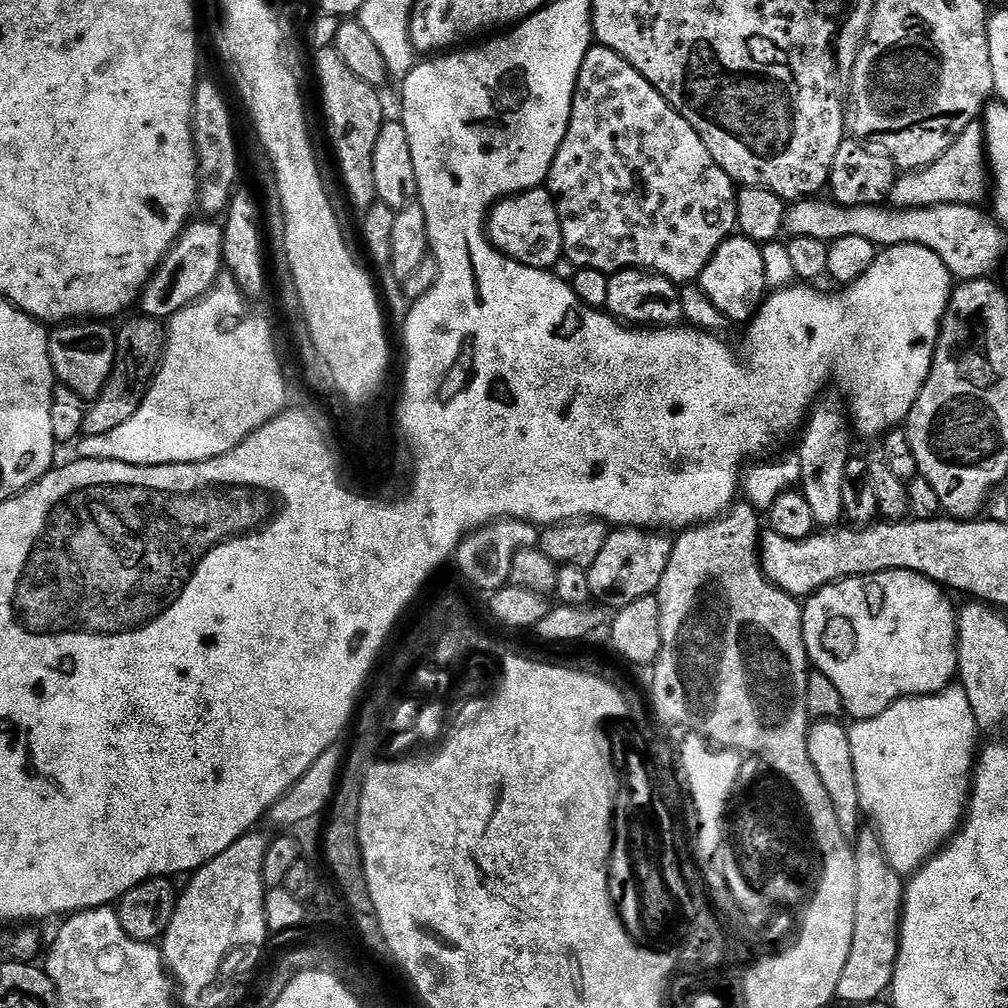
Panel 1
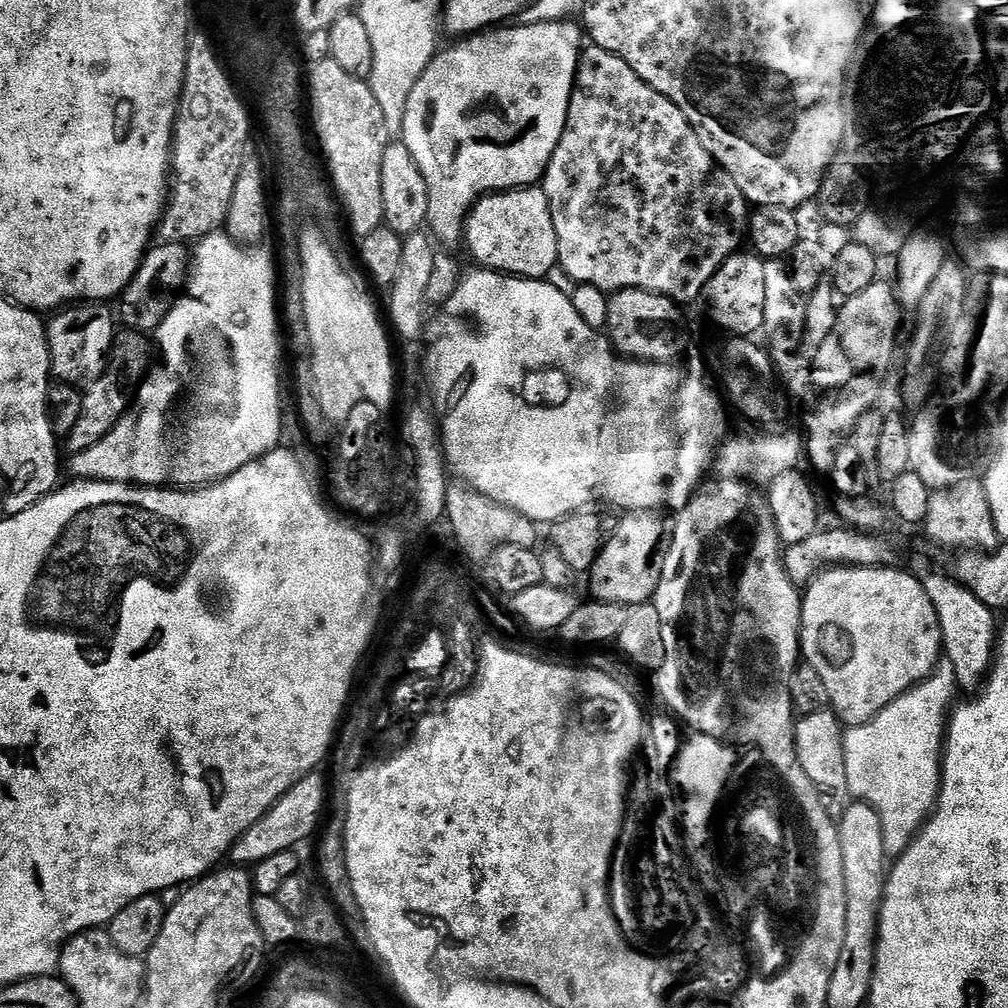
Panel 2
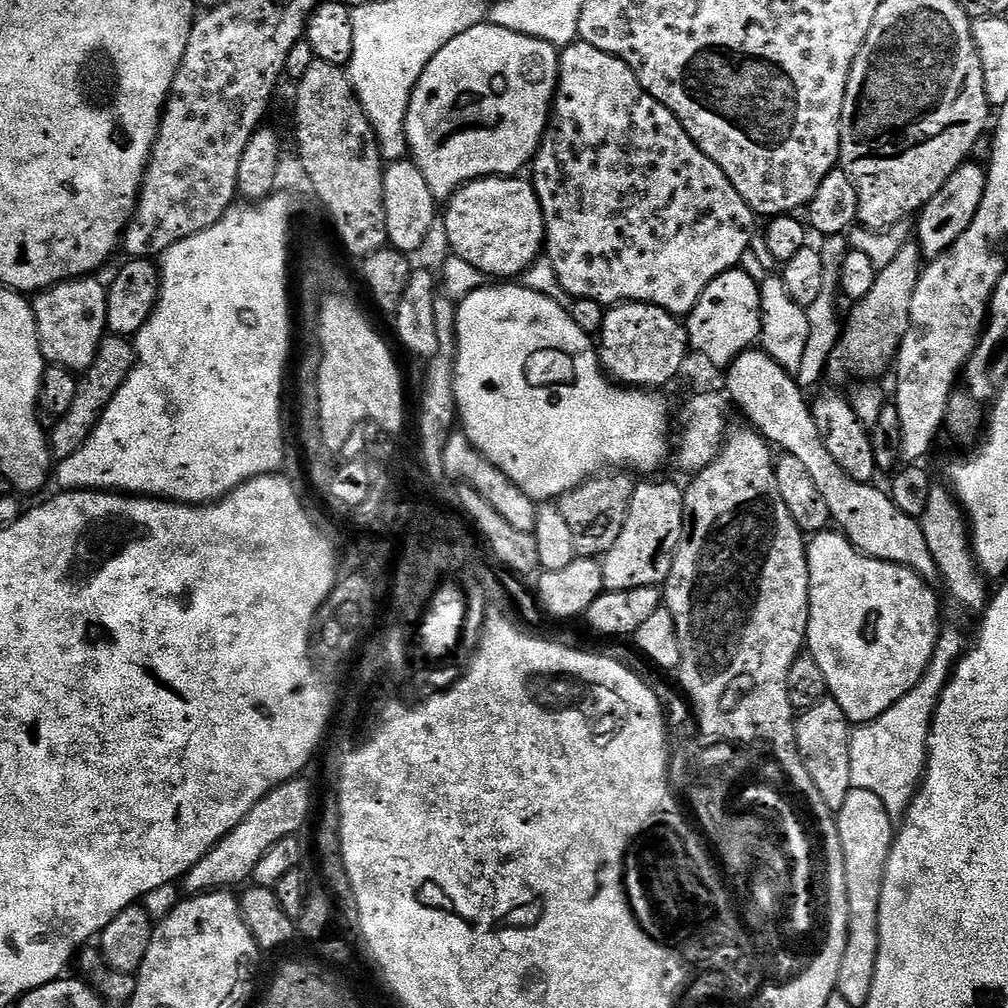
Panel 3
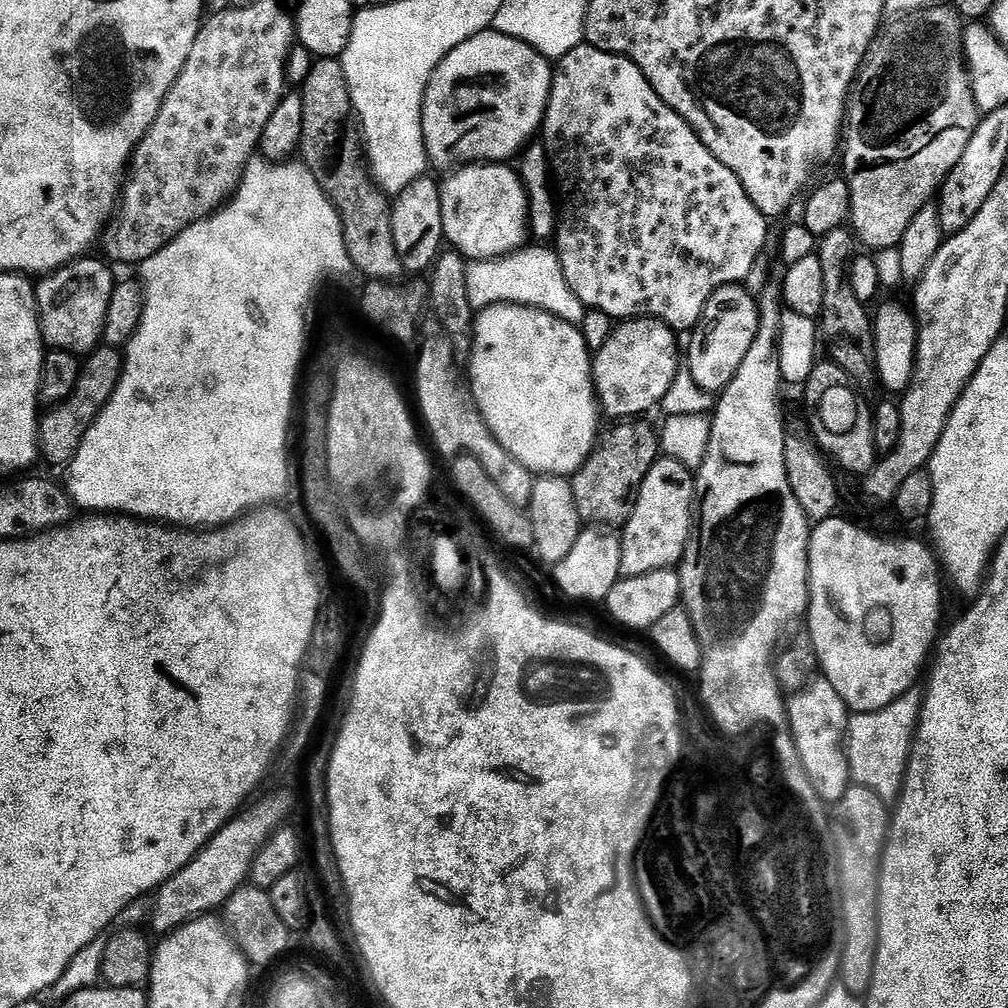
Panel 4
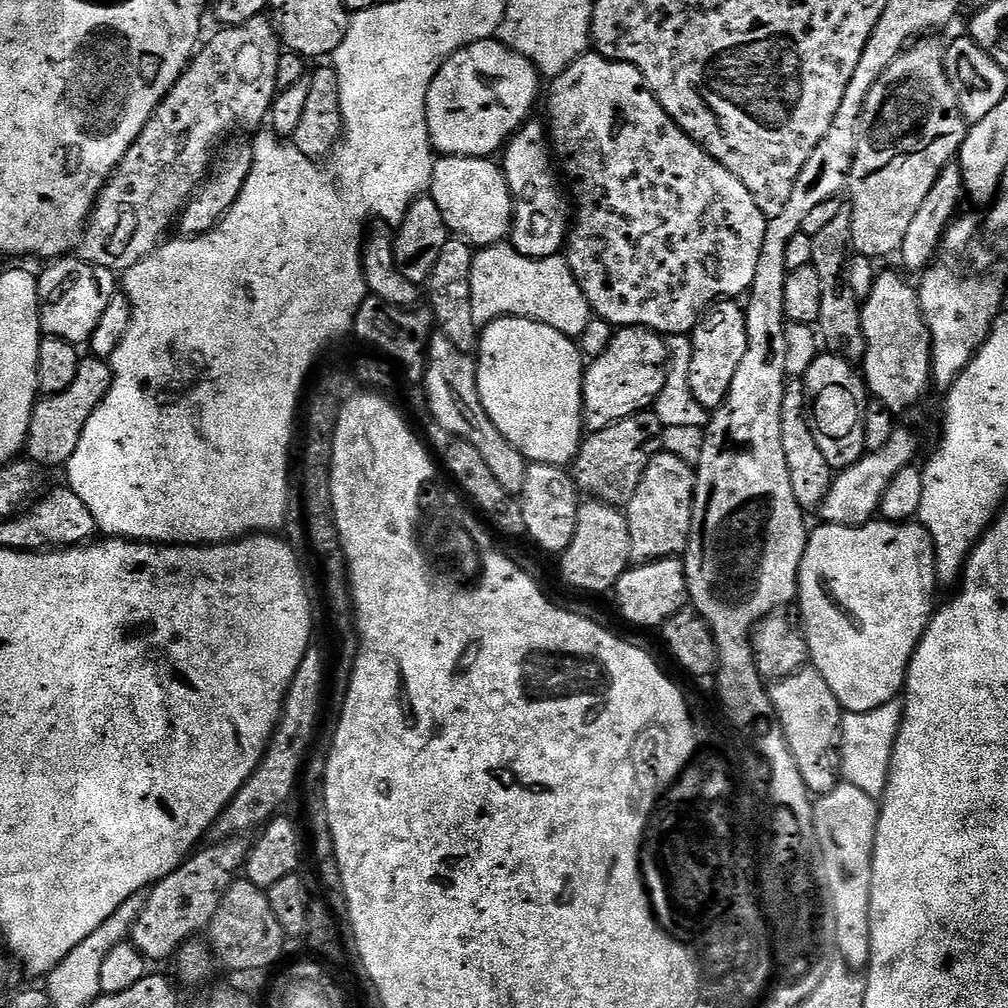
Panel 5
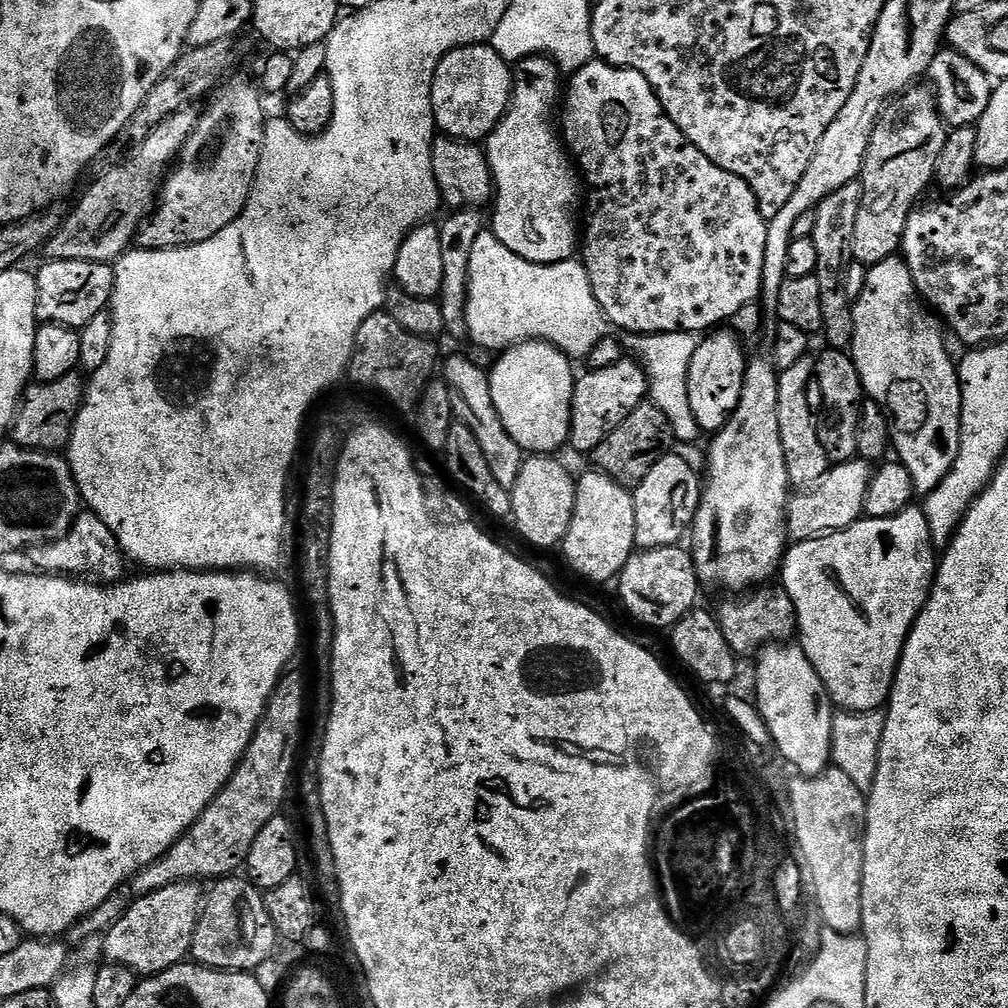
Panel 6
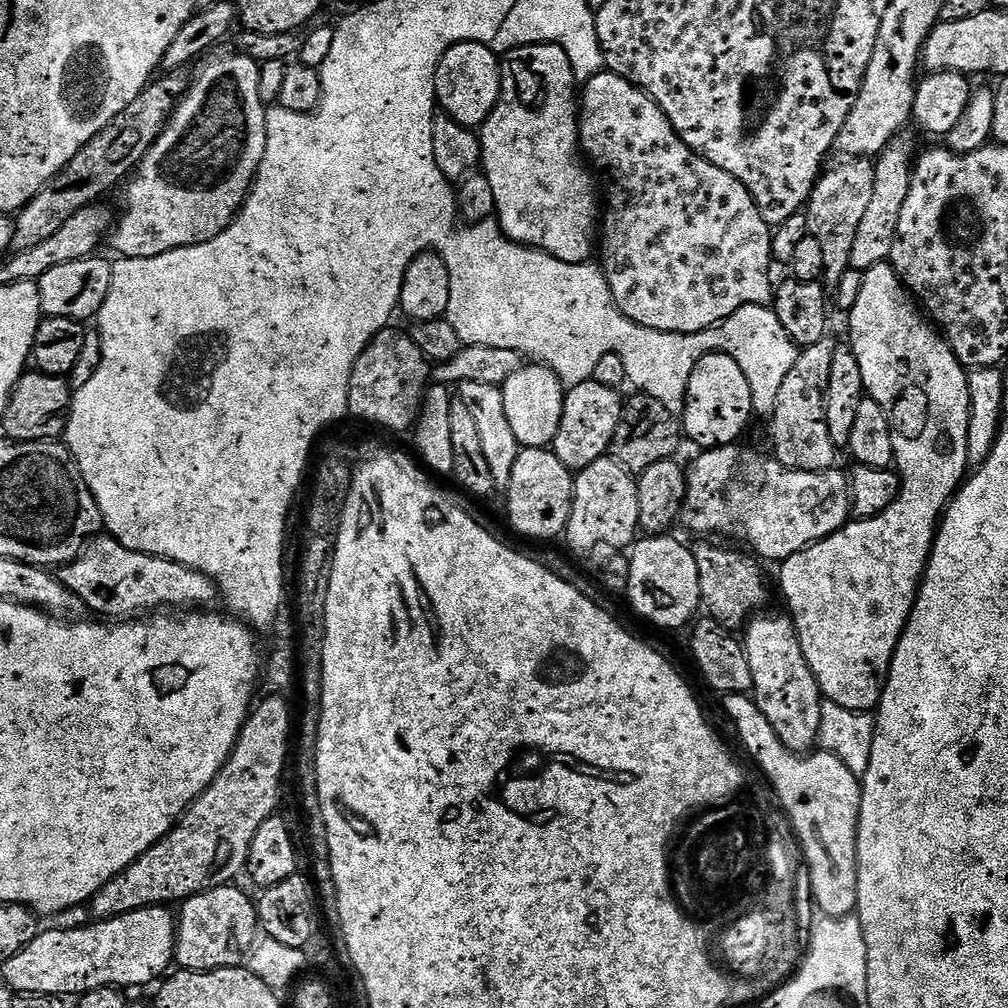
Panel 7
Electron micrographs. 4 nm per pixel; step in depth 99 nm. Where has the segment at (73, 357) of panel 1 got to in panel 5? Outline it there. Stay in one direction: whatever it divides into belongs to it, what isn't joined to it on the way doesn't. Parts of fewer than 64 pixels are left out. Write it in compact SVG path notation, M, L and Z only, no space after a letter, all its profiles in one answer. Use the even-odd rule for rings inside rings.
M60 258L49 263L44 273L38 276L38 298L40 299L40 331L45 337L53 336L77 346L87 345L89 338L94 334L94 326L98 326L98 318L106 311L110 298L117 295L118 276L102 266L87 264L79 258Z

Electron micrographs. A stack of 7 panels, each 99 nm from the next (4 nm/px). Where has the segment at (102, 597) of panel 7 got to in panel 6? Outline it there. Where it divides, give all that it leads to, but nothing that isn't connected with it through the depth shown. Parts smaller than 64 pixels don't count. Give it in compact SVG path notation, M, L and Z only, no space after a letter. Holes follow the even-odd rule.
M91 510L81 511L76 517L74 526L62 538L53 544L39 544L31 549L32 564L37 573L55 574L69 578L87 578L105 586L125 579L124 564L126 557L115 534Z

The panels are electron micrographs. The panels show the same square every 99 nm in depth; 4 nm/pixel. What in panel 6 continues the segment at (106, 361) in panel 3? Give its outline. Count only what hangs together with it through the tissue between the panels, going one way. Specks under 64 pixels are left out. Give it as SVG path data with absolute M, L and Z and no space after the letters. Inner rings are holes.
M75 371L66 378L58 378L58 382L36 382L25 388L16 418L12 421L11 439L20 447L32 448L36 452L59 453L67 449L72 439L72 426L80 408L85 404L86 380L83 378L79 371Z

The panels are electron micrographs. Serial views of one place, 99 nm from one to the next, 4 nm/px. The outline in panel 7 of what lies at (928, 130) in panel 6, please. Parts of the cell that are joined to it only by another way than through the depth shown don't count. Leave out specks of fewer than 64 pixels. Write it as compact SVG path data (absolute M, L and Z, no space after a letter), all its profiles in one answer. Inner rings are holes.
M897 138L884 147L883 152L875 157L876 177L874 178L874 198L870 198L870 207L858 225L858 235L854 238L854 250L850 250L850 262L857 272L867 272L870 266L885 263L892 255L896 241L898 218L910 190L910 178L914 167L912 144L905 138Z

